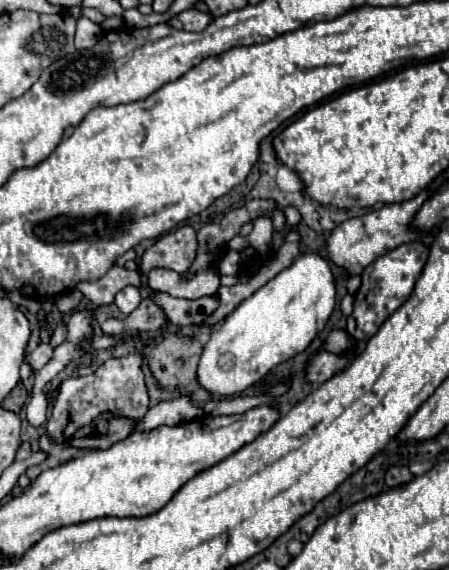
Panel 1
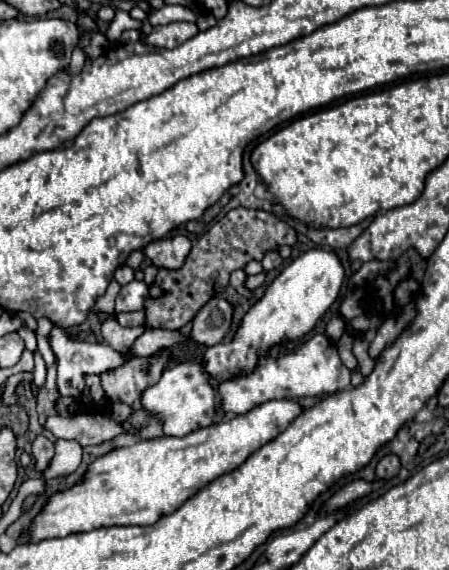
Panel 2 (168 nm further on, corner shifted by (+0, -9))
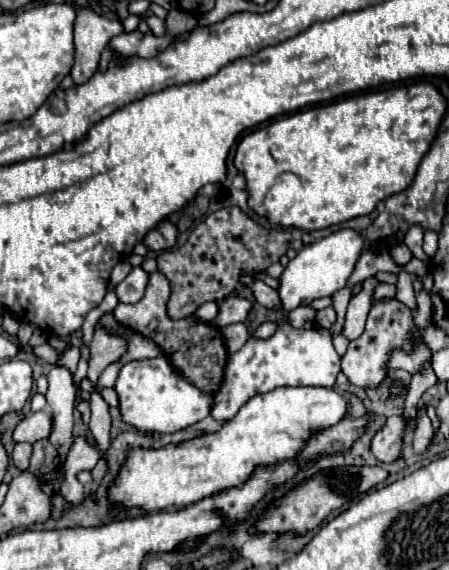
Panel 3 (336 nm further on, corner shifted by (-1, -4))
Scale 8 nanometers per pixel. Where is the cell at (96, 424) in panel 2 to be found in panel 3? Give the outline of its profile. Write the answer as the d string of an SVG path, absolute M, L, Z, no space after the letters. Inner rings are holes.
M38 411L38 413L28 413L24 417L24 421L18 423L18 427L14 429L14 441L26 441L26 443L36 443L40 439L50 437L52 431L52 415L46 411Z

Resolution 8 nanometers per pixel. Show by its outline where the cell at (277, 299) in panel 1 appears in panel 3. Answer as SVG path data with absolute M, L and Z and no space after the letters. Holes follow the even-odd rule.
M340 229L340 231L320 239L318 243L312 243L312 245L306 245L304 249L300 249L298 255L294 259L290 259L282 277L278 279L280 281L278 297L280 297L282 309L292 311L300 305L304 305L304 307L310 305L314 299L334 295L338 289L342 289L346 285L360 253L362 253L362 237L352 229Z

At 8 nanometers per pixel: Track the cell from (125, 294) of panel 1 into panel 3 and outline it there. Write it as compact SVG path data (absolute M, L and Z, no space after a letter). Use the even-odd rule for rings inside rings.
M134 267L130 275L116 285L116 297L122 303L136 303L144 297L146 283L148 283L148 273L142 267Z

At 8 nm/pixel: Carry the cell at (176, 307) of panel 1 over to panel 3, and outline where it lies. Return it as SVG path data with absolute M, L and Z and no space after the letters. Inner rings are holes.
M236 295L226 297L218 305L220 305L220 313L216 315L216 321L212 321L212 325L218 327L218 329L222 329L226 325L232 325L232 323L238 323L238 321L244 321L248 311L250 311L250 307L252 307L250 301L240 299Z

